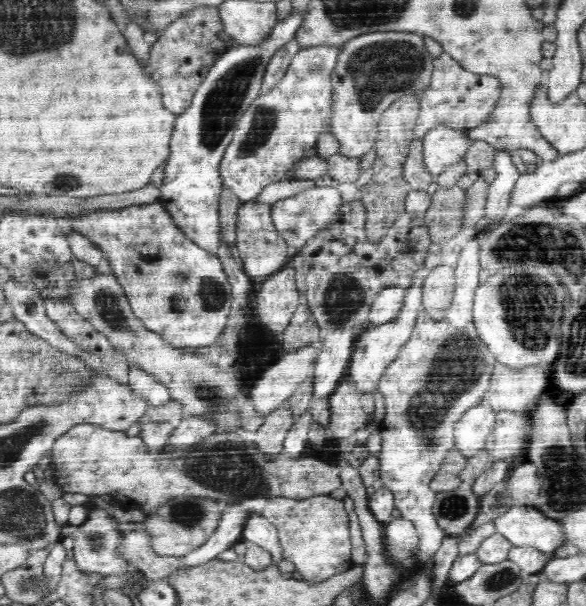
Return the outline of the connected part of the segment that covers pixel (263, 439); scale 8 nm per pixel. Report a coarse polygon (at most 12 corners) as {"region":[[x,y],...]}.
{"region":[[285,400],[265,416],[255,444],[269,456],[283,454],[295,421]]}

